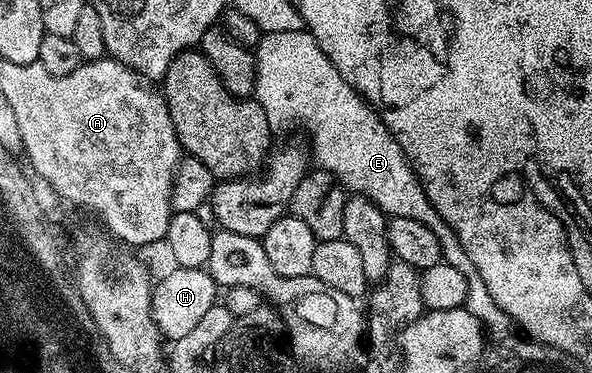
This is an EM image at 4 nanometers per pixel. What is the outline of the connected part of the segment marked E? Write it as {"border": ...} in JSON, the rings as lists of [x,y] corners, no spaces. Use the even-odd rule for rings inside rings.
{"border":[[[309,31],[267,32],[262,35],[261,41],[257,43],[255,49],[253,96],[257,104],[263,106],[263,114],[267,114],[267,122],[274,133],[285,132],[288,128],[305,127],[305,132],[309,135],[310,145],[308,144],[308,147],[311,149],[312,159],[320,171],[329,172],[338,184],[344,186],[350,193],[368,196],[369,200],[375,202],[375,206],[379,206],[379,210],[385,213],[386,217],[415,218],[415,222],[423,222],[423,226],[427,226],[427,230],[435,230],[435,238],[439,238],[442,261],[455,266],[455,270],[459,270],[459,274],[463,274],[463,279],[467,281],[467,298],[463,305],[465,309],[471,314],[475,314],[475,318],[479,318],[482,329],[494,341],[507,338],[514,331],[513,320],[501,309],[499,302],[495,302],[495,298],[491,298],[483,278],[479,278],[479,270],[475,270],[475,262],[471,262],[471,258],[467,258],[467,254],[463,250],[463,242],[459,242],[455,230],[451,230],[451,226],[447,226],[447,222],[443,222],[443,218],[435,210],[435,206],[431,206],[419,178],[414,174],[409,160],[403,154],[403,150],[391,134],[391,130],[387,130],[379,113],[365,101],[365,98],[360,96],[345,81],[343,74],[339,74],[339,70],[335,70],[331,58],[327,58],[327,54],[323,54],[319,42],[315,42],[315,38]]]}

